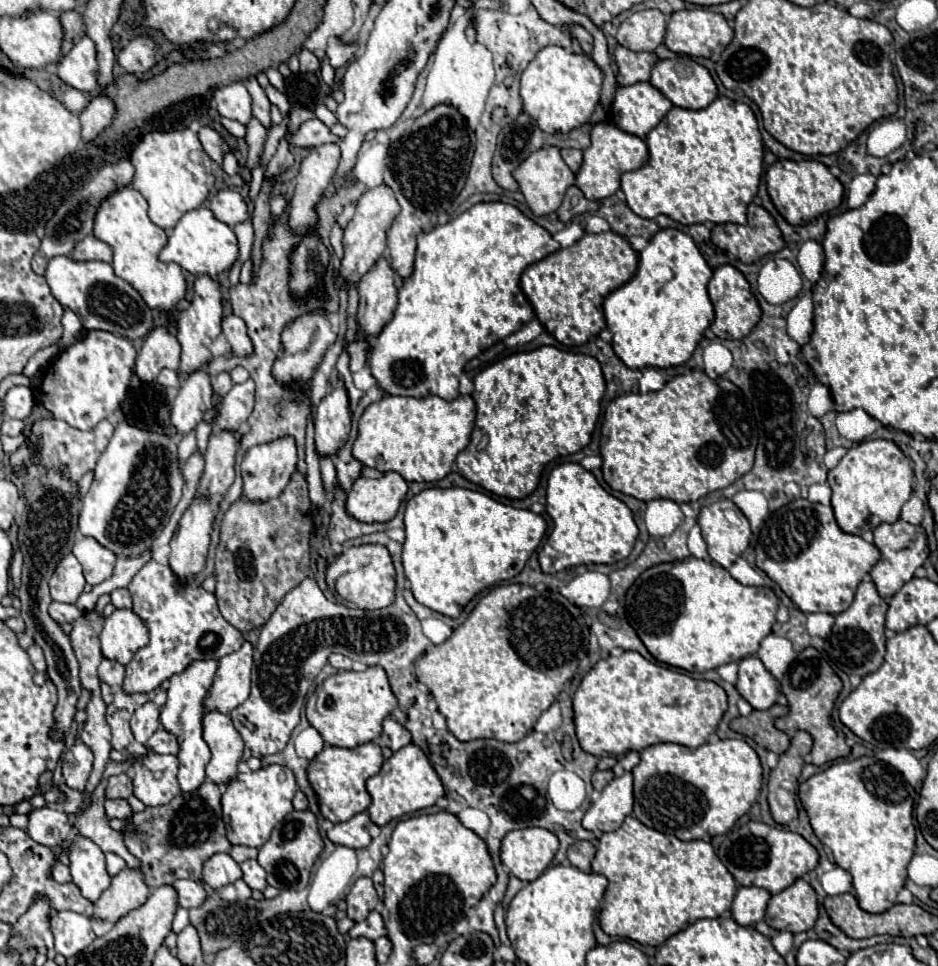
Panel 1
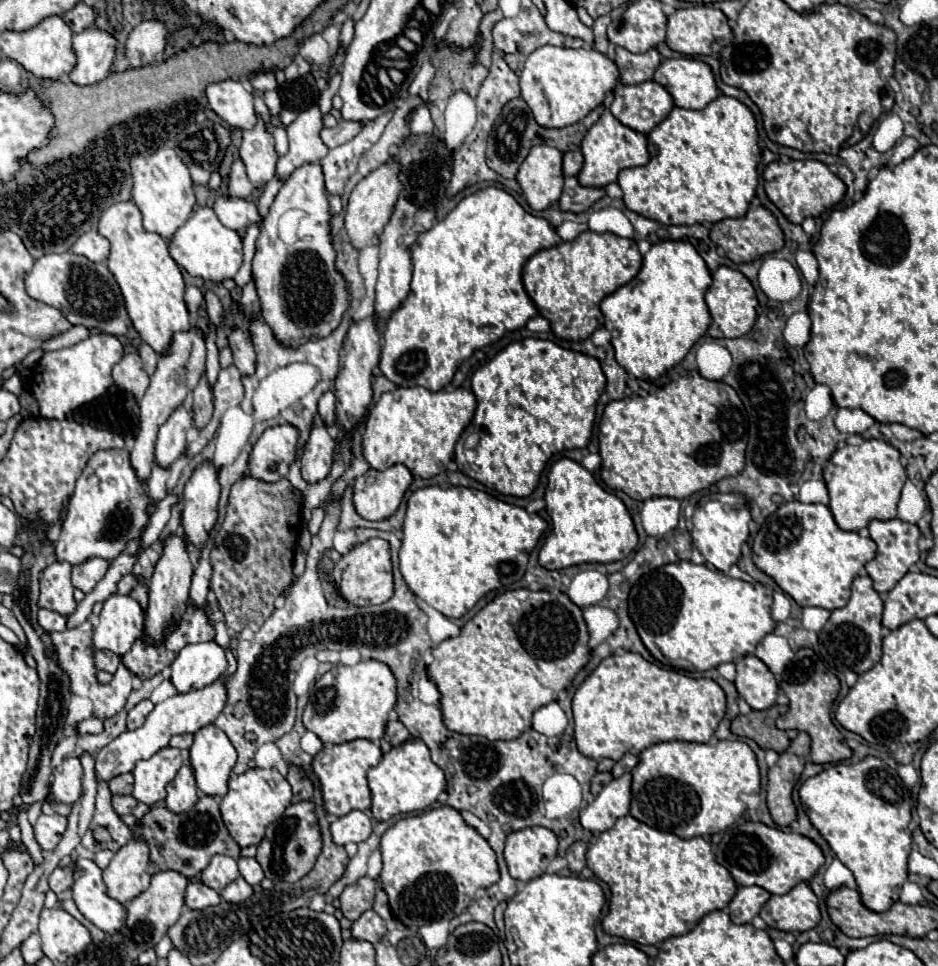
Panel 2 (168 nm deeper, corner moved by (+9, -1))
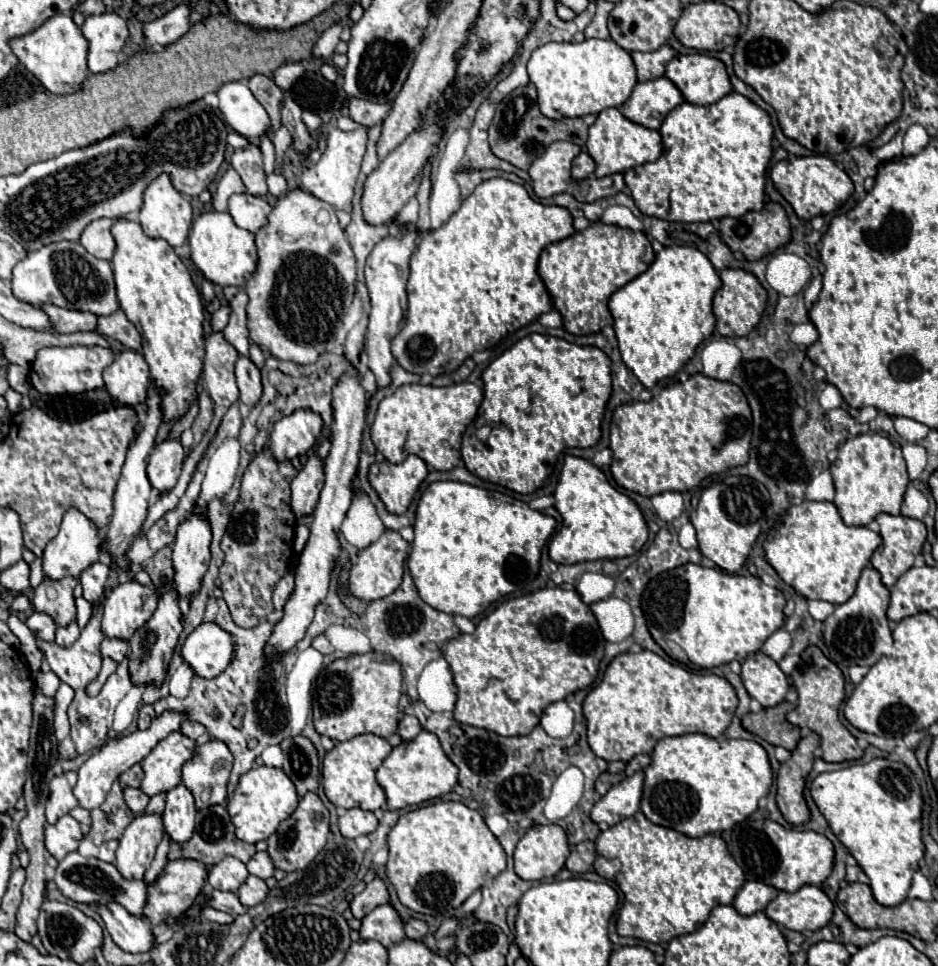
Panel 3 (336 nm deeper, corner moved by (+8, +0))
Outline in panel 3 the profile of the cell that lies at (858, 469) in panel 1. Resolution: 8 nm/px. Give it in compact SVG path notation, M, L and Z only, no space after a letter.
M870 431L848 439L838 447L838 457L830 465L830 471L836 485L834 505L846 525L868 525L878 513L900 515L910 479L900 447L896 447L888 437Z

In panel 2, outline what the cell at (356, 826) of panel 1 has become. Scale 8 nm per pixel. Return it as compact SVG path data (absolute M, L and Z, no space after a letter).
M353 810L331 824L331 836L335 844L349 844L349 842L363 842L371 834L371 818L365 812Z

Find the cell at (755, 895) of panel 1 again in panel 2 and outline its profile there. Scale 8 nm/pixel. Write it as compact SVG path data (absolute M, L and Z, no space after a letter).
M739 886L737 894L727 906L727 914L735 924L749 924L769 900L769 892L759 886Z

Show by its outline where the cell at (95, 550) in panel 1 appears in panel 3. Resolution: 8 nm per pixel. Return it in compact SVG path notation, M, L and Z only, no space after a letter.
M94 563L90 565L86 571L82 571L80 575L80 583L82 583L82 597L90 603L98 603L104 595L104 583L106 583L106 577L110 573L110 567L104 565L104 563Z

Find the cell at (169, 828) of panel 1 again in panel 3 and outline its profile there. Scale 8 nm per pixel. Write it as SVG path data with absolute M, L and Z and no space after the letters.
M214 805L214 807L208 807L204 811L198 811L194 837L188 843L180 843L180 845L172 843L168 859L182 859L182 857L184 859L196 859L196 861L202 861L204 865L212 867L218 861L222 861L224 857L232 855L232 857L238 857L242 863L248 863L250 857L256 853L256 847L250 845L250 843L246 843L246 841L240 841L234 831L236 831L236 827L230 821L230 815L228 815L228 811L226 811L224 805Z

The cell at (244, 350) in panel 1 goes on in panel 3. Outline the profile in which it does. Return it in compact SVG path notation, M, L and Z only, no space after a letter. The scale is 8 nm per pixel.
M248 357L238 359L236 381L240 389L240 401L244 401L248 407L254 407L254 403L258 403L258 399L262 397L262 383L258 367Z

